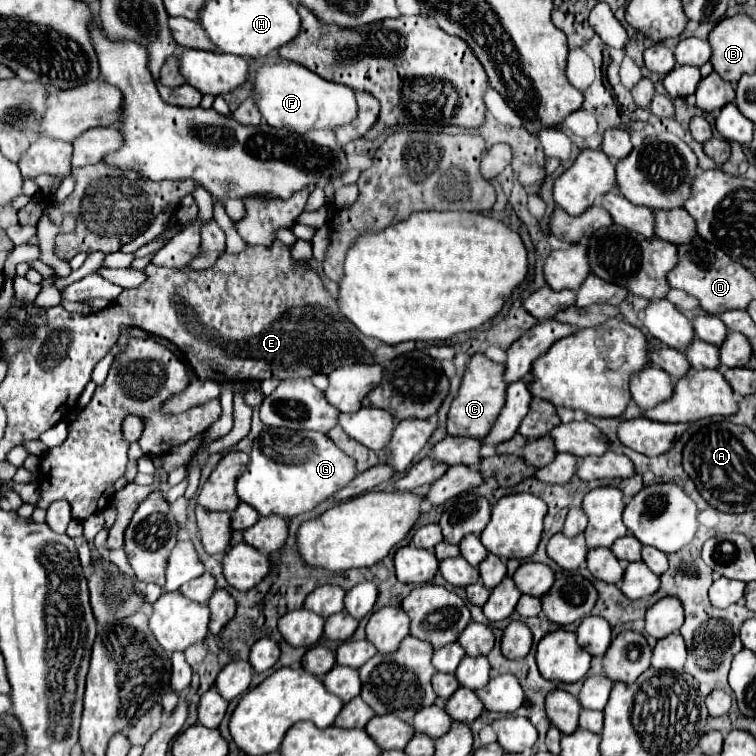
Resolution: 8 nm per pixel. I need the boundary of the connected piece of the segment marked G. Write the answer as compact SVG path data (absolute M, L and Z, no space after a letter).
M263 427L251 451L247 471L237 479L239 499L259 511L259 515L295 517L315 509L319 503L333 497L351 479L355 479L355 459L349 459L325 433L293 431Z

